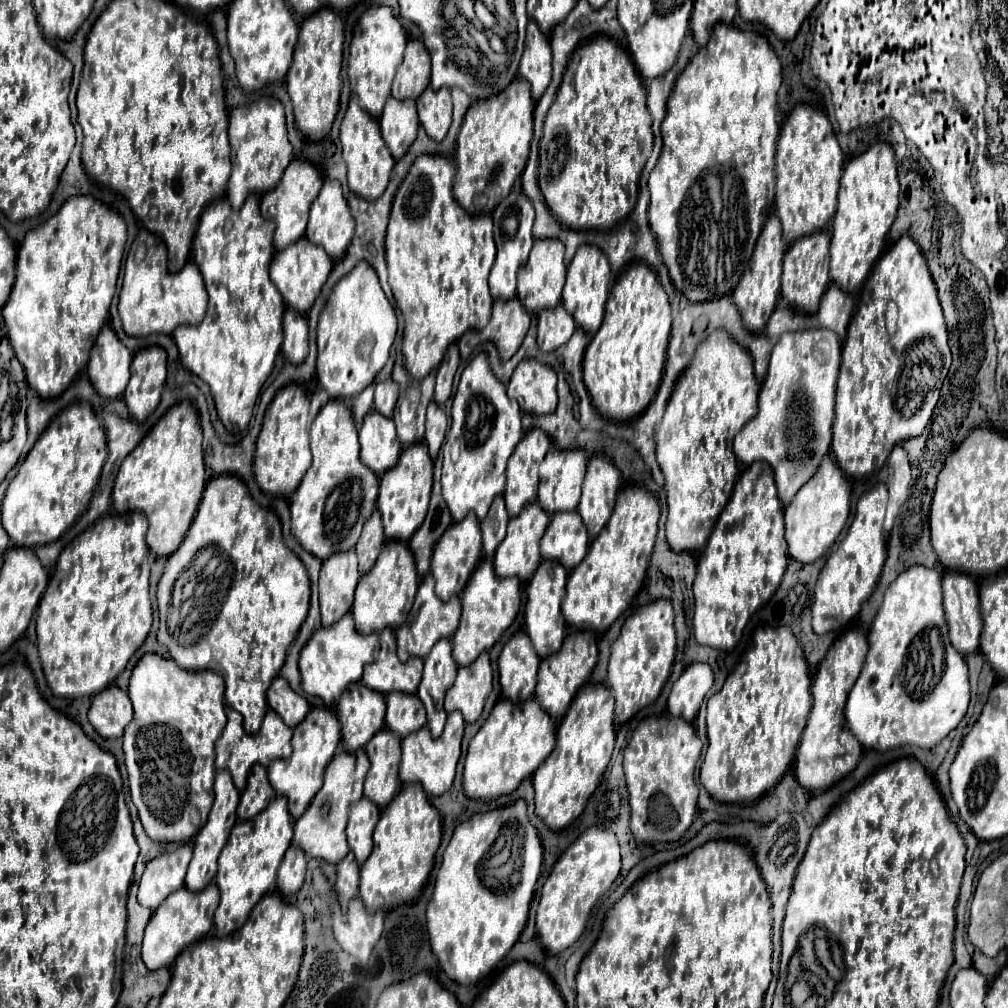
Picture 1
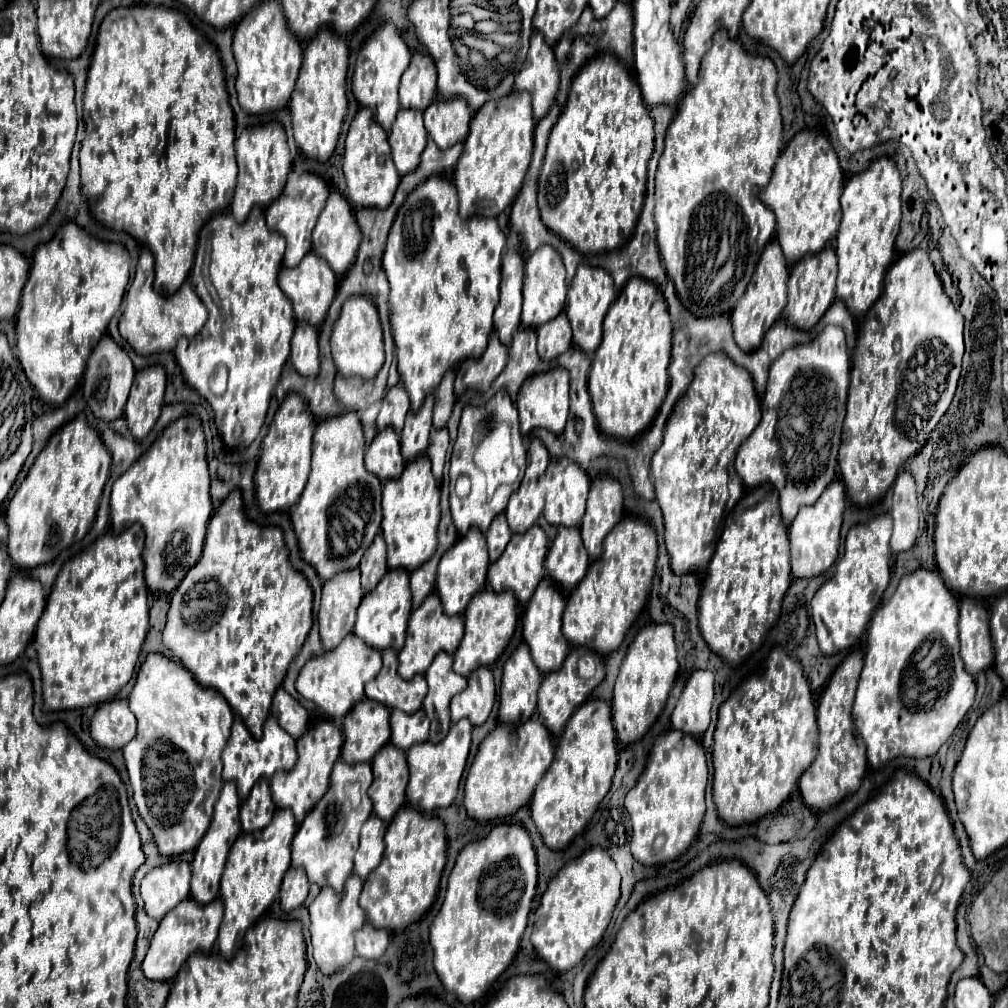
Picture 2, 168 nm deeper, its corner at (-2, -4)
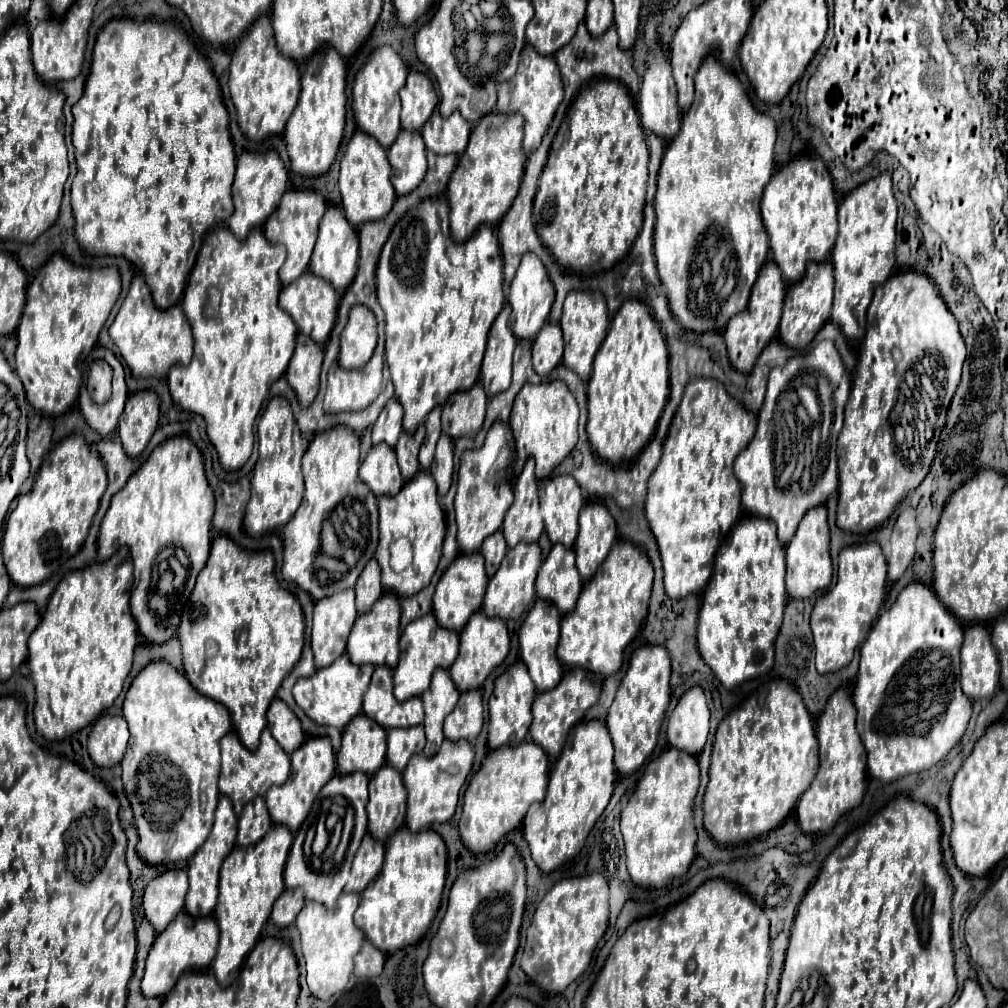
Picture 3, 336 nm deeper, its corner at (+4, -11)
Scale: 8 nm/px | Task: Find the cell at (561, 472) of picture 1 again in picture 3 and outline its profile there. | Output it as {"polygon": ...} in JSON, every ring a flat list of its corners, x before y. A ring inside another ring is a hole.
{"polygon":[[552,476,544,480,540,508,552,544,564,544,566,548,574,546,582,506,584,496,572,476]]}

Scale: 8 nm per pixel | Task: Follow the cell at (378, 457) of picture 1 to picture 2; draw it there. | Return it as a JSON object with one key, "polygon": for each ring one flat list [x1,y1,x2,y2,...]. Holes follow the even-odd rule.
{"polygon":[[392,427,378,431,366,453,366,469,380,477,380,481,386,481,400,477,404,465,398,433]]}

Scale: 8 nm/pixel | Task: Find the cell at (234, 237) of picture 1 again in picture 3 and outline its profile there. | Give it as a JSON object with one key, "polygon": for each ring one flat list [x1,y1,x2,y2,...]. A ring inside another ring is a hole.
{"polygon":[[226,226,206,234,196,266,190,274,182,310,194,336,194,358,188,366,174,366,168,372,168,386,176,406,200,414,206,422,206,434,214,444,224,470,242,468,254,448,254,424,268,396,270,386,286,372,296,344,296,324,280,310,278,294,282,290,278,270,286,262,286,248,272,246,258,228,246,240,238,240]]}

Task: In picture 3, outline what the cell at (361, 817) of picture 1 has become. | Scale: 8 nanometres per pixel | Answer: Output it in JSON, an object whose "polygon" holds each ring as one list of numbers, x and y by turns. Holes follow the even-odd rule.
{"polygon":[[364,836,360,850,356,852,350,882,346,884,344,892,356,892,362,894,364,888,378,876,384,862,384,844,378,840,372,840,372,836]]}

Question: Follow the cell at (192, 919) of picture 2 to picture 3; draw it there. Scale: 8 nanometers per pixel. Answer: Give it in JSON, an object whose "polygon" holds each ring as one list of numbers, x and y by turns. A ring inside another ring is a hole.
{"polygon":[[180,912,172,924,158,934,148,958,146,972,140,984,144,998,164,998,178,982,178,978,188,970,204,970,216,956,216,940,220,930,216,928,216,920,212,916,194,918,188,912]]}

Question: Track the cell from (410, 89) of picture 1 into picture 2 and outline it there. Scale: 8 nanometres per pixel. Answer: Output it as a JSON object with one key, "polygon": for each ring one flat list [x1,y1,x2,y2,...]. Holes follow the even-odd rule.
{"polygon":[[414,53,400,81,400,105,424,111,436,97,436,69,430,55]]}

